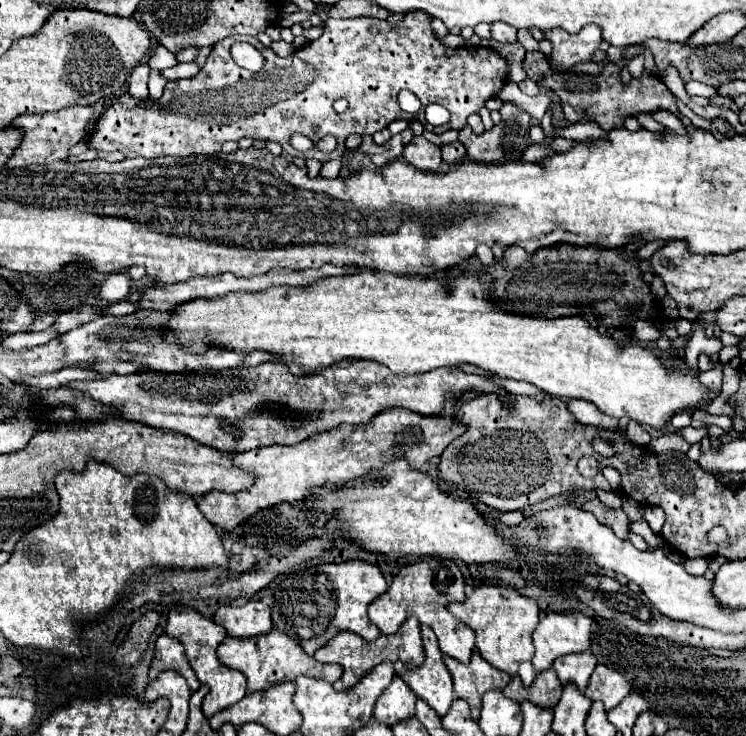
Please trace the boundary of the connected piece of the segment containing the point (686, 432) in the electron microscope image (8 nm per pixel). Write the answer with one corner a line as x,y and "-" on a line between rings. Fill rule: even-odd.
688,426
684,429
677,430
676,433
690,445
700,442
705,436
709,436
708,430
704,427
694,428
693,426

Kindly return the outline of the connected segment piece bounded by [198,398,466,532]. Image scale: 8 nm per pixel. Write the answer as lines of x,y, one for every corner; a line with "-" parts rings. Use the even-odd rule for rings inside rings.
454,400
446,402
446,412
442,416
418,416
416,412
402,412
402,408
384,410
366,424
342,424
326,432
318,432
292,446
262,446
250,452
234,454
234,466
254,476
254,484
248,490
226,494
208,492
198,498
198,508
218,530
234,530
242,520
252,516
260,508
274,506
278,502
300,502
314,494
314,488
330,484
332,488
342,488
354,480
360,480
372,468
382,468
394,460
408,460
410,468
422,470
424,464
440,456
446,446
458,438
466,428
454,424

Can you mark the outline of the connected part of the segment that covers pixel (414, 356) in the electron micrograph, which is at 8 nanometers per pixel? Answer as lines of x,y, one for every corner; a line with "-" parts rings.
362,270
352,276
326,278
308,288
278,286
254,294
240,292
224,298
198,298
174,310
170,328
178,330
180,344
188,346
192,352
204,352
208,346
224,346
240,352
270,350
280,354
296,374
312,374
344,358
378,360
392,372
402,374
422,374
440,366
456,366
462,362
476,364
490,374
530,382
562,400
588,400
608,416
628,416
630,420
652,428
666,426
676,410
704,406
716,398
716,394
706,390
696,376
664,370
650,348
642,348
638,344
618,348
610,336
600,334
578,316
534,320
506,314
488,304
488,284
490,276
458,276
458,280
448,288
437,279

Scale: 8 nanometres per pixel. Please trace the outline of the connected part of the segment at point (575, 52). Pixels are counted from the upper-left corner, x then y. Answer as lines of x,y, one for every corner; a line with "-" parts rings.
588,26
582,28
578,34
568,34
562,28
552,28
544,30
544,38
552,44
552,54
550,54
550,68
552,72
562,72
574,68
580,62
590,62
592,54
600,48
600,28
598,26

